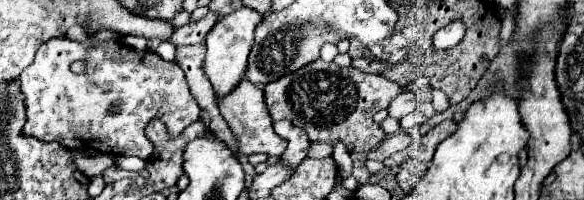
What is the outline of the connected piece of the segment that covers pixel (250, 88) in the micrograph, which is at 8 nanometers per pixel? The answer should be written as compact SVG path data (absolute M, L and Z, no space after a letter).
M243 79L227 97L223 97L219 101L219 109L239 143L239 153L245 153L245 155L267 153L271 157L281 157L283 151L287 149L287 141L283 137L275 135L275 131L273 131L271 115L267 111L267 103L263 99L263 89L249 83L247 79Z

